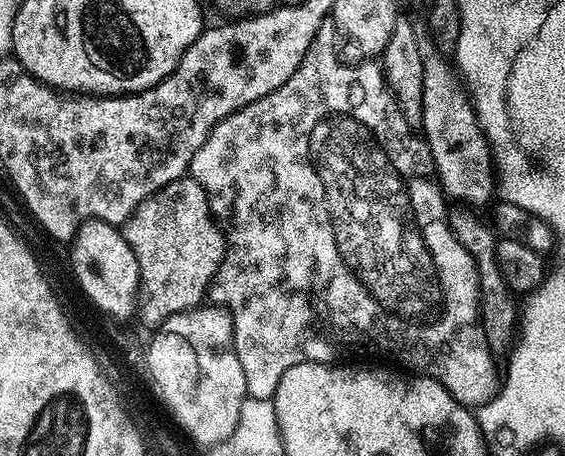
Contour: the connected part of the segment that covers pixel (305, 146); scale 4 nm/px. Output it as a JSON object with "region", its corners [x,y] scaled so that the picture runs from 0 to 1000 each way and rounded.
{"region":[[[579,42],[572,57],[565,57],[565,75],[558,75],[550,101],[543,101],[543,118],[536,136],[529,136],[529,154],[522,154],[522,162],[515,162],[515,171],[508,171],[508,180],[501,180],[494,197],[480,197],[480,206],[395,259],[377,279],[366,311],[359,311],[352,329],[345,329],[345,346],[335,357],[333,384],[349,395],[352,408],[359,408],[377,476],[398,513],[400,539],[398,564],[377,621],[370,627],[366,649],[382,673],[404,680],[412,695],[412,757],[416,776],[423,776],[423,794],[430,803],[430,829],[437,829],[439,875],[481,877],[494,846],[494,829],[501,829],[501,820],[508,820],[515,803],[529,803],[542,794],[586,798],[602,792],[609,772],[648,772],[653,781],[676,781],[681,787],[676,792],[694,794],[697,800],[712,798],[703,803],[726,818],[761,825],[795,857],[798,873],[805,873],[832,899],[860,886],[871,868],[880,866],[883,820],[876,816],[873,781],[865,774],[869,754],[858,741],[858,721],[851,717],[848,700],[851,638],[844,625],[841,575],[834,557],[827,557],[827,548],[812,539],[802,509],[784,513],[788,535],[770,539],[770,553],[763,544],[763,522],[738,522],[759,513],[752,509],[756,496],[742,491],[752,491],[745,482],[763,478],[742,478],[731,452],[724,399],[688,342],[692,333],[703,346],[703,360],[713,360],[717,346],[710,342],[720,342],[720,333],[745,329],[747,307],[733,274],[724,272],[720,259],[713,259],[713,241],[703,213],[681,178],[681,151],[660,127],[637,136],[605,132],[600,121],[596,70],[589,64],[588,42]]]}

